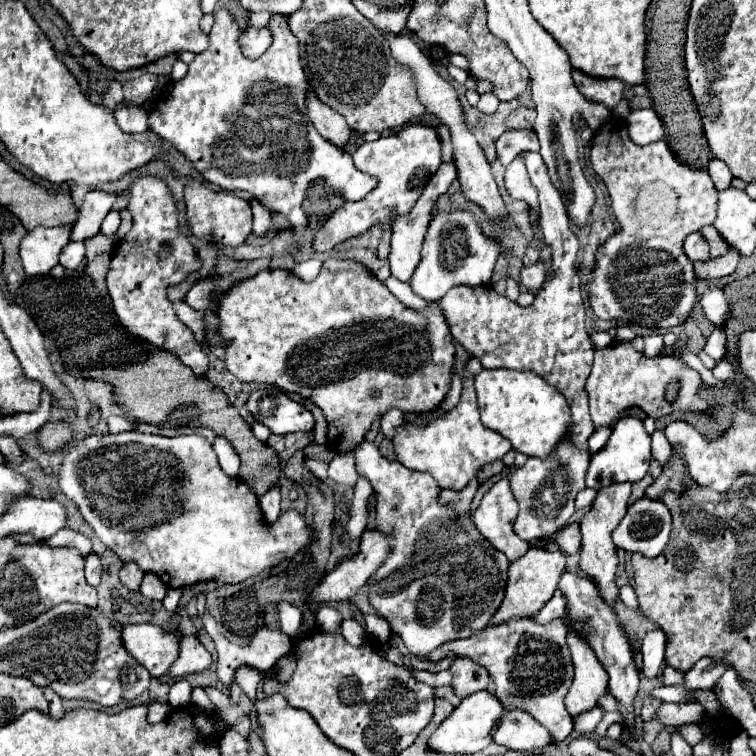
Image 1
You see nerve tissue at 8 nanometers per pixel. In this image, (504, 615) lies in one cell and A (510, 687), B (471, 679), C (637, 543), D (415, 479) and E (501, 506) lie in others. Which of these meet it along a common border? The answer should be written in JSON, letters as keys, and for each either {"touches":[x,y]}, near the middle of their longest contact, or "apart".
{"A":{"touches":[509,620]},"B":"apart","C":"apart","D":{"touches":[503,594]},"E":{"touches":[521,555]}}

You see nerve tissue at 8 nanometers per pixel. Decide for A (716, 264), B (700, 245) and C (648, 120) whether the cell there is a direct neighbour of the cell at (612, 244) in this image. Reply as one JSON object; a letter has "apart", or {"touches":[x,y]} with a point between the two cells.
{"A":{"touches":[693,270]},"B":{"touches":[683,246]},"C":{"touches":[638,143]}}

